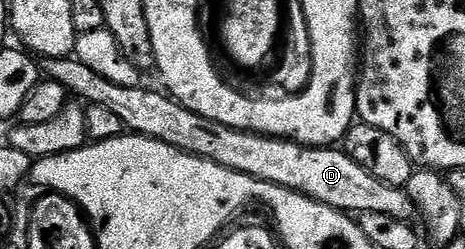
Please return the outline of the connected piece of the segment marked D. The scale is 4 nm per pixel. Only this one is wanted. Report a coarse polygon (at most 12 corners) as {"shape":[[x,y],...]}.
{"shape":[[75,57],[43,71],[134,135],[357,217],[415,208],[344,149],[219,125]]}

